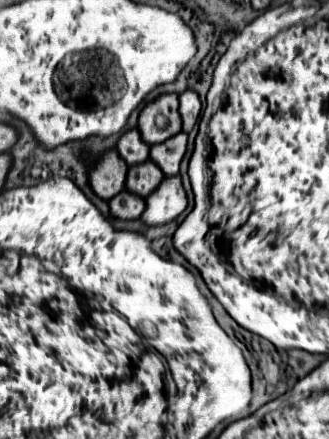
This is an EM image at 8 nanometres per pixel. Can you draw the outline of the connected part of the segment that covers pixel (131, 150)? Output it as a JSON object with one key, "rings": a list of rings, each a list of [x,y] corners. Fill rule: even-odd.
{"rings":[[[138,129],[126,131],[126,133],[118,139],[116,149],[118,149],[120,157],[122,157],[128,165],[138,165],[138,163],[146,161],[146,159],[148,159],[148,151],[150,151],[150,147],[142,141]]]}

